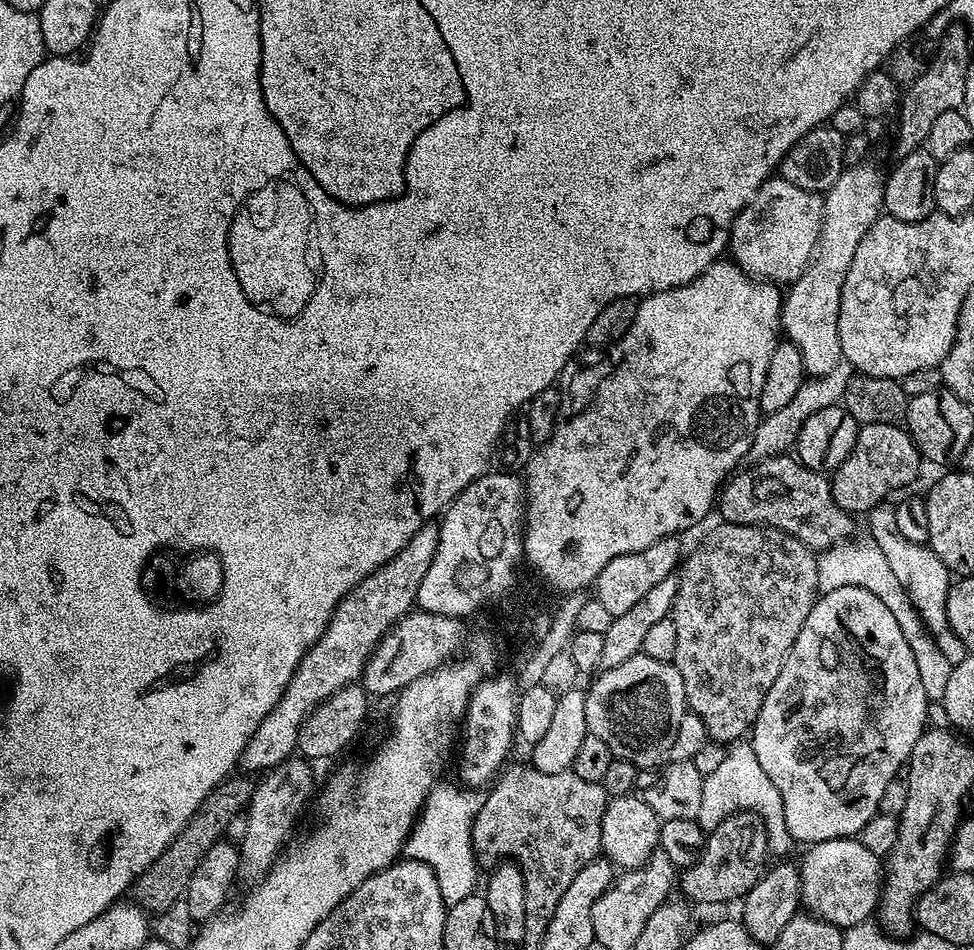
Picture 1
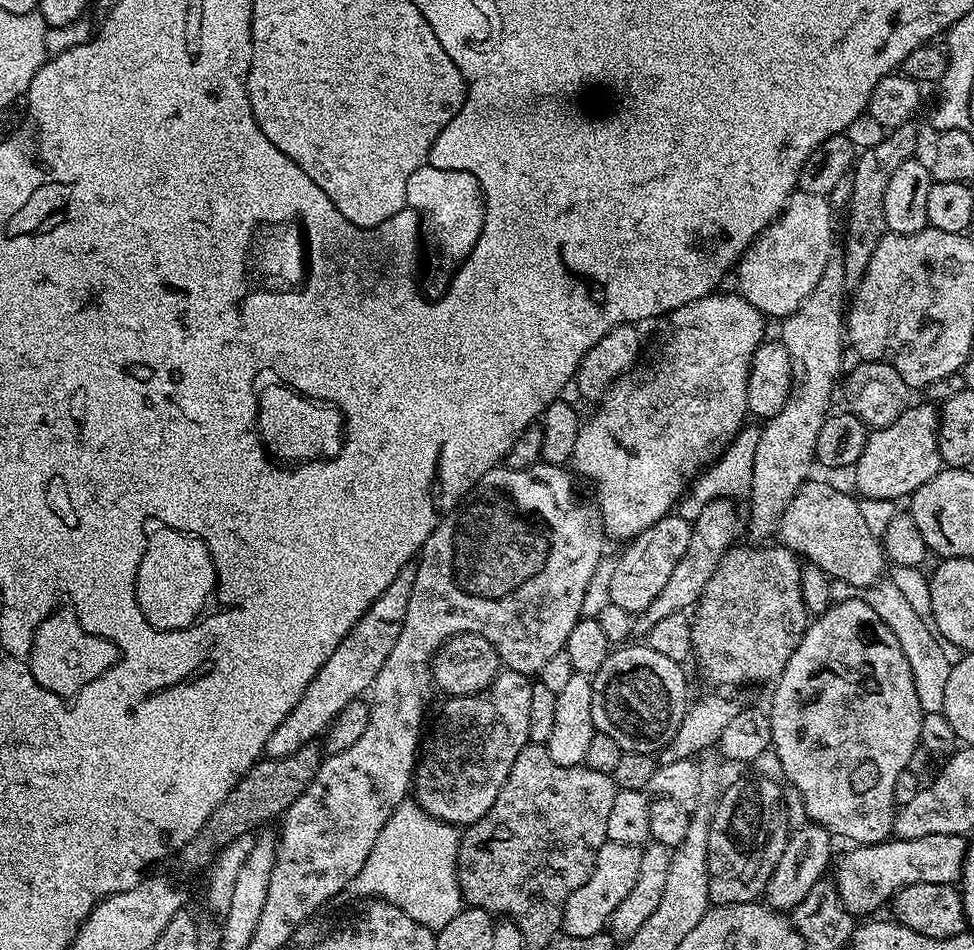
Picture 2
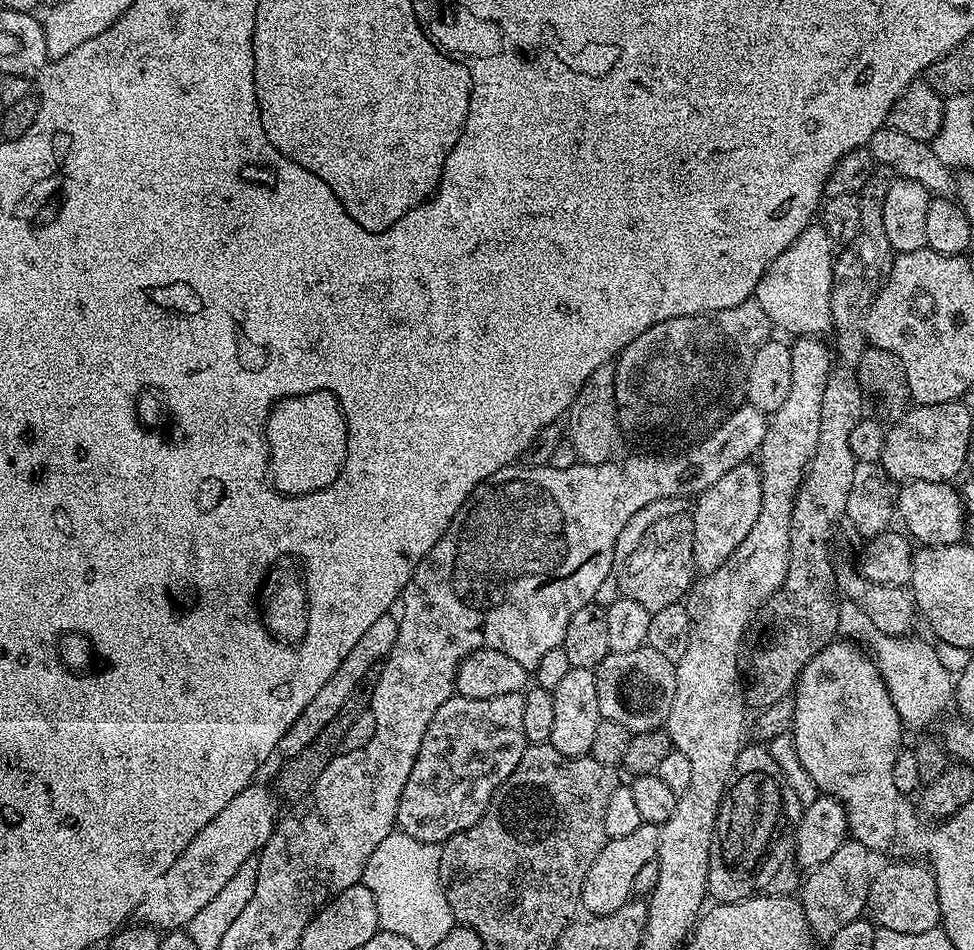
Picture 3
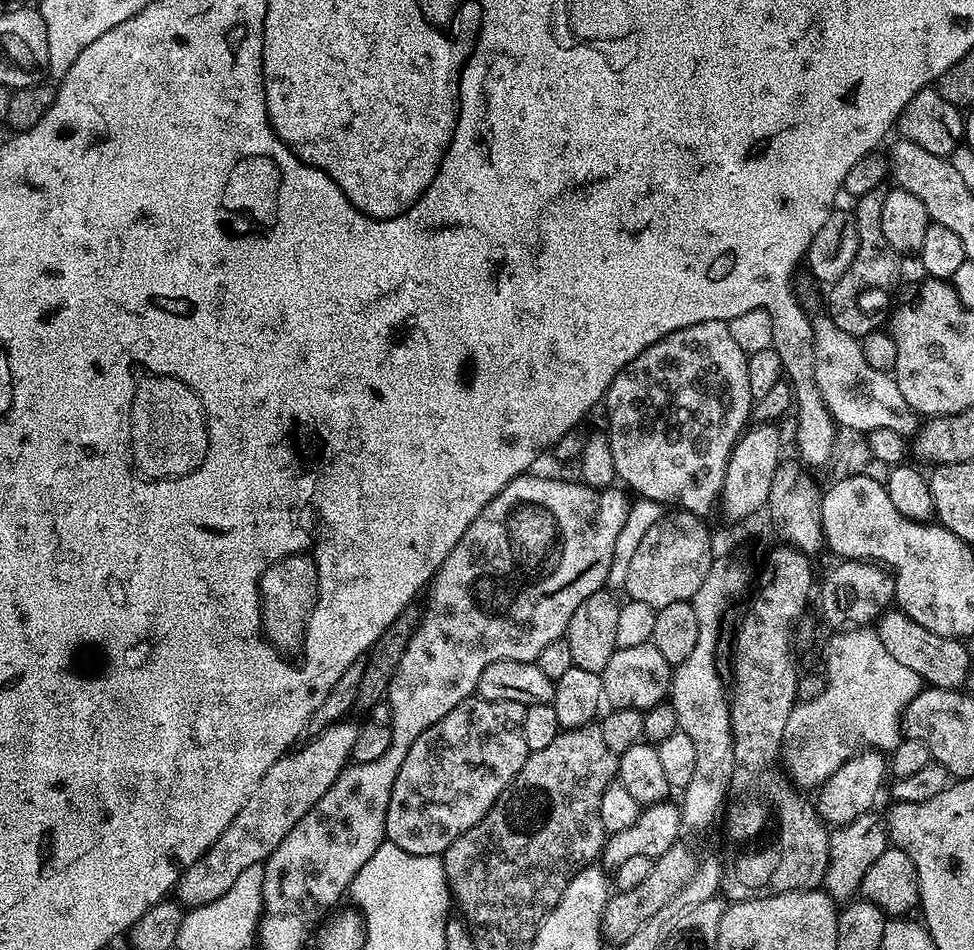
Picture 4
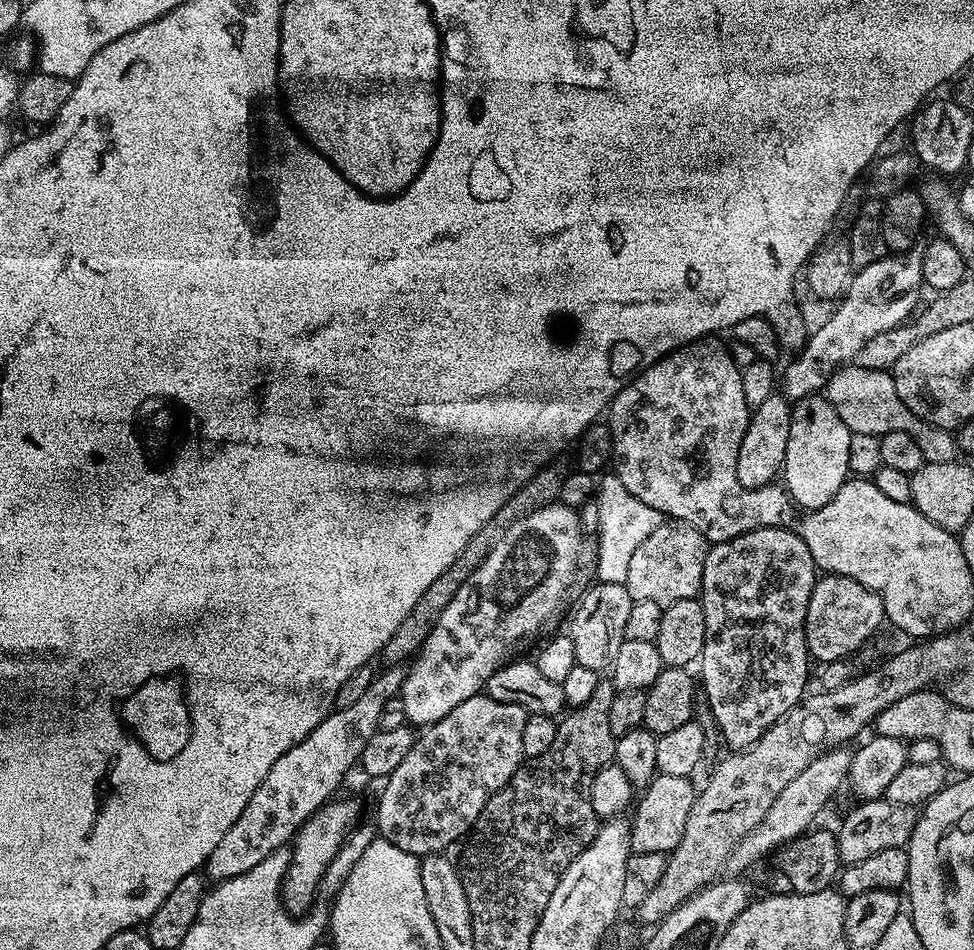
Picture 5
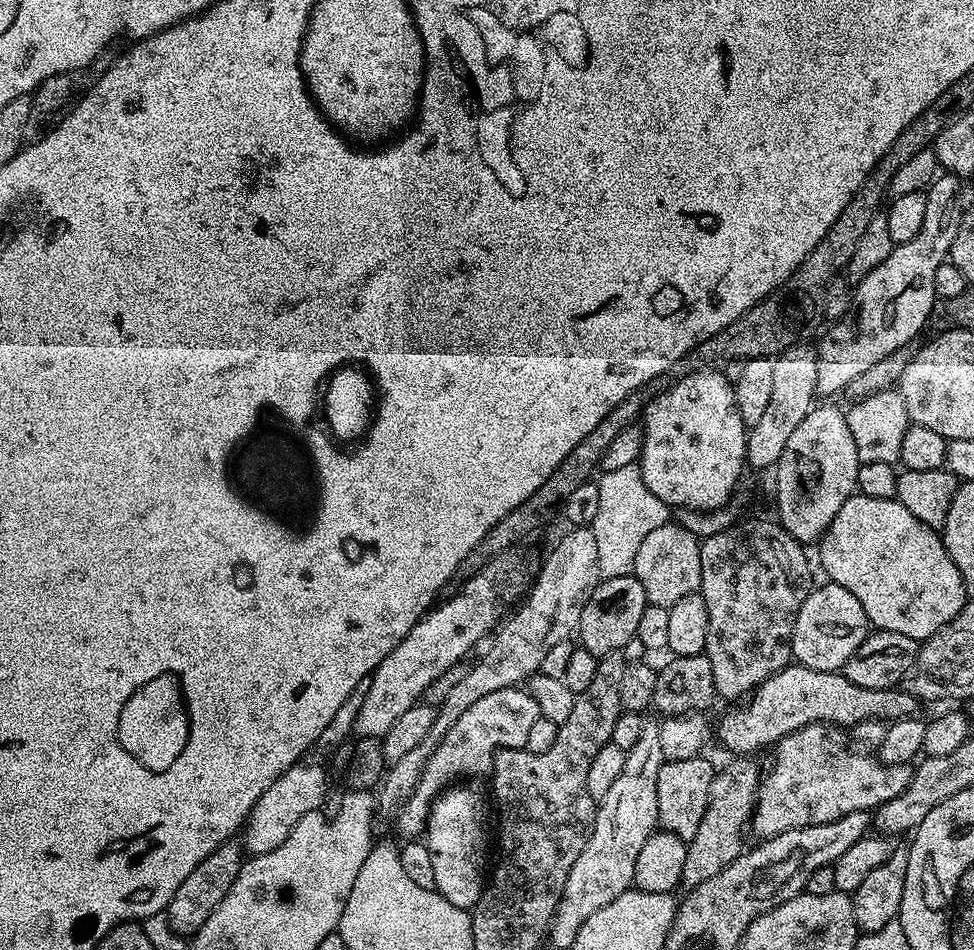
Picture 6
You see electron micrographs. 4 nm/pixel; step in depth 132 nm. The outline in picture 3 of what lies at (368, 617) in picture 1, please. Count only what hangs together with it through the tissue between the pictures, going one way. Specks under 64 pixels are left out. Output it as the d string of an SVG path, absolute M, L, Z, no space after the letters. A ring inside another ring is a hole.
M389 614L378 618L378 622L374 622L374 626L370 626L370 630L366 630L366 634L362 634L358 646L354 646L354 650L350 650L350 654L346 654L346 658L342 658L338 670L334 670L334 674L330 678L330 682L326 682L326 686L322 686L322 690L318 690L318 694L314 694L310 706L306 706L306 710L302 710L302 714L298 714L298 718L294 718L290 730L286 730L286 734L282 734L282 738L278 738L275 755L281 756L281 761L287 762L293 760L298 754L302 754L302 750L306 750L306 746L310 746L310 742L314 742L318 738L318 734L322 734L322 730L326 730L327 724L336 717L338 710L342 710L342 706L346 706L346 698L350 698L354 686L358 686L362 682L366 670L377 667L387 656L388 651L392 649L394 638L398 638L399 625L399 619L395 615Z

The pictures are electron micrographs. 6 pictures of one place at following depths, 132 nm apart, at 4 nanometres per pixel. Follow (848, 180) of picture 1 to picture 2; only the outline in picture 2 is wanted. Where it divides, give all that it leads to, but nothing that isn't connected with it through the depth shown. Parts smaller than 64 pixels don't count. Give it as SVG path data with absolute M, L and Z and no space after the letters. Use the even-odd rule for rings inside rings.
M834 254L826 262L826 270L822 270L822 278L818 278L818 286L810 290L802 306L798 306L794 314L783 317L781 324L784 325L780 328L778 339L786 346L792 359L792 385L790 394L786 398L786 406L782 406L782 410L778 410L778 414L774 414L771 420L761 427L758 450L754 450L754 482L750 493L752 517L748 520L748 532L756 539L753 541L767 541L764 539L771 532L773 535L777 531L780 515L786 510L790 498L794 498L794 494L804 485L805 480L813 475L818 430L822 430L822 422L830 415L830 409L833 407L831 406L832 391L835 388L837 391L838 381L842 376L840 363L844 360L844 348L846 352L846 297L849 292L850 285L846 282L844 257Z

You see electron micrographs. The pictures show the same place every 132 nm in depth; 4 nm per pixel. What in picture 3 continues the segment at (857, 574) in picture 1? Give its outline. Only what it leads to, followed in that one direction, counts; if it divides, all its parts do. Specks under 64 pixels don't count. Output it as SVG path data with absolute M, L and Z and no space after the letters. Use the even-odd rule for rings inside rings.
M881 635L880 641L873 648L870 648L871 655L874 657L880 676L886 682L890 690L890 698L898 710L898 718L901 725L907 728L924 728L931 720L936 719L944 710L947 704L951 705L954 700L954 676L953 673L942 666L938 659L935 647L924 640L915 640L915 635L907 636L886 636Z

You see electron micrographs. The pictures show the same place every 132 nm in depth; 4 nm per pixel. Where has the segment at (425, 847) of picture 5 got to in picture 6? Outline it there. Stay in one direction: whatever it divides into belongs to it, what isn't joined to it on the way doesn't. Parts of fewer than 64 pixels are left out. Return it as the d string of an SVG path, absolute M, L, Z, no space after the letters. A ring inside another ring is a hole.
M523 687L494 690L494 694L486 694L486 698L478 698L460 718L446 730L446 738L430 754L420 771L416 785L403 804L396 809L396 832L404 838L416 838L428 827L428 815L432 812L432 804L441 792L455 785L459 776L480 776L491 773L492 760L503 748L523 748L526 737L530 734L534 722L540 717L538 702Z

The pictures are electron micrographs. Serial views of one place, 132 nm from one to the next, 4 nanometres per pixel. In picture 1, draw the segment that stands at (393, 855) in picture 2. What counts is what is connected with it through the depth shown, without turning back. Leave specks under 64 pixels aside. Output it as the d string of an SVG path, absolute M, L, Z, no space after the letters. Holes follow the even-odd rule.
M433 788L406 845L407 859L426 862L434 870L442 898L448 906L462 902L462 898L477 891L478 857L472 839L472 820L484 801L484 796L479 791L456 788Z

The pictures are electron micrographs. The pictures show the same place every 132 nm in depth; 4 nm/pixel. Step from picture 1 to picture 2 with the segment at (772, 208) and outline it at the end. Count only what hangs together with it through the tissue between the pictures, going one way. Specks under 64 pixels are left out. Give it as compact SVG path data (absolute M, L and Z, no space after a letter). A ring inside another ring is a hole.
M803 190L793 192L788 204L781 210L780 217L763 228L753 244L749 244L747 250L740 255L740 262L734 269L737 284L735 287L739 295L744 296L746 302L750 302L750 306L763 312L765 317L783 318L794 314L794 310L802 306L810 290L818 286L818 278L822 278L822 270L826 270L826 262L834 255L832 215L834 215L834 209L825 197Z

